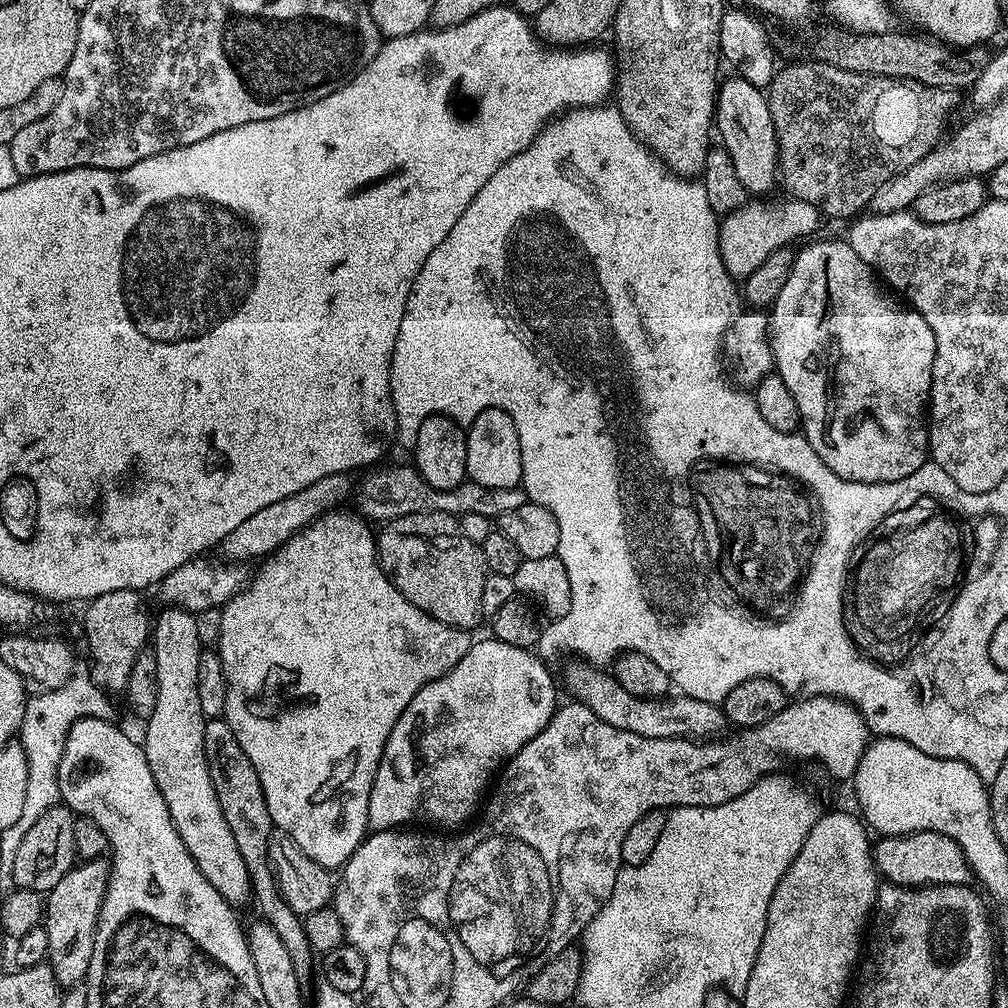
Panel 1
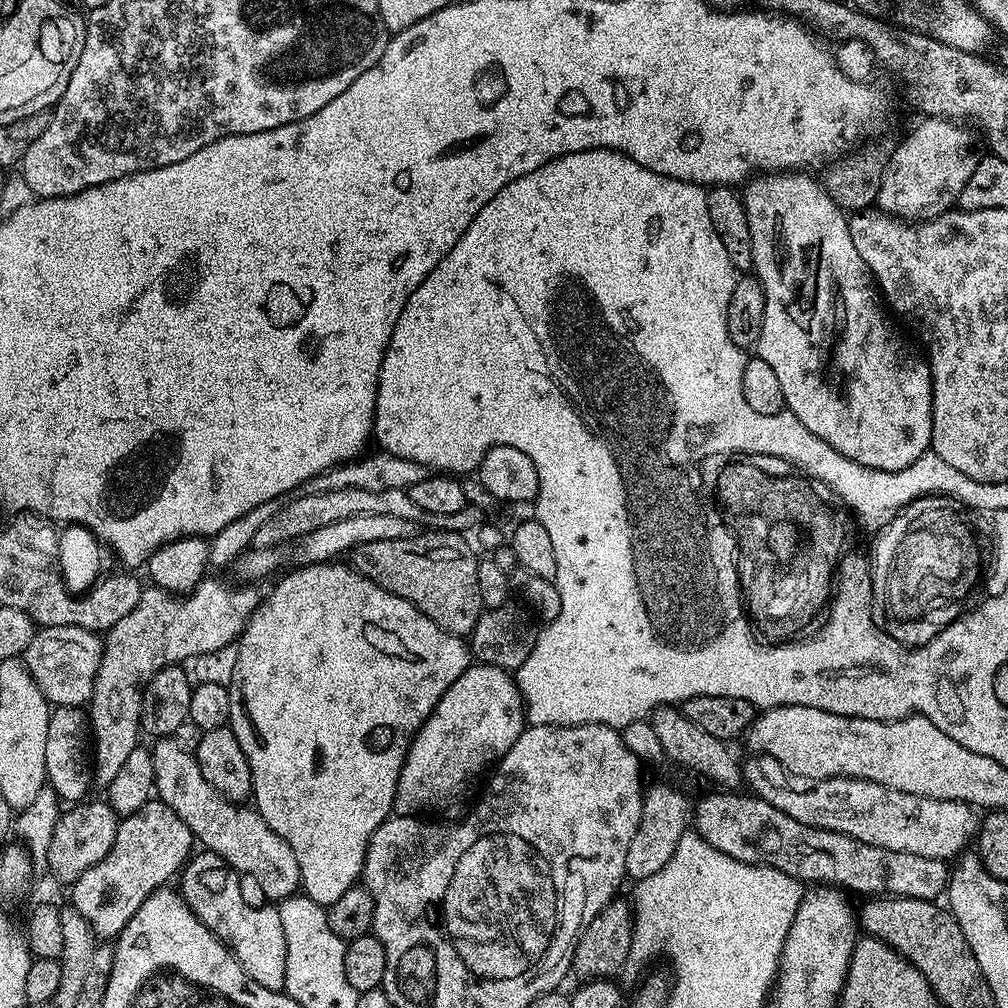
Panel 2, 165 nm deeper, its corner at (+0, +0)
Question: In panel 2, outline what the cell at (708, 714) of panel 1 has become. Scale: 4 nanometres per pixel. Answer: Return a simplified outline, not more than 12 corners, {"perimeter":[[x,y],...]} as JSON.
{"perimeter":[[777,760],[742,764],[747,787],[806,826],[938,858],[976,839],[963,800],[849,776],[799,792]]}

